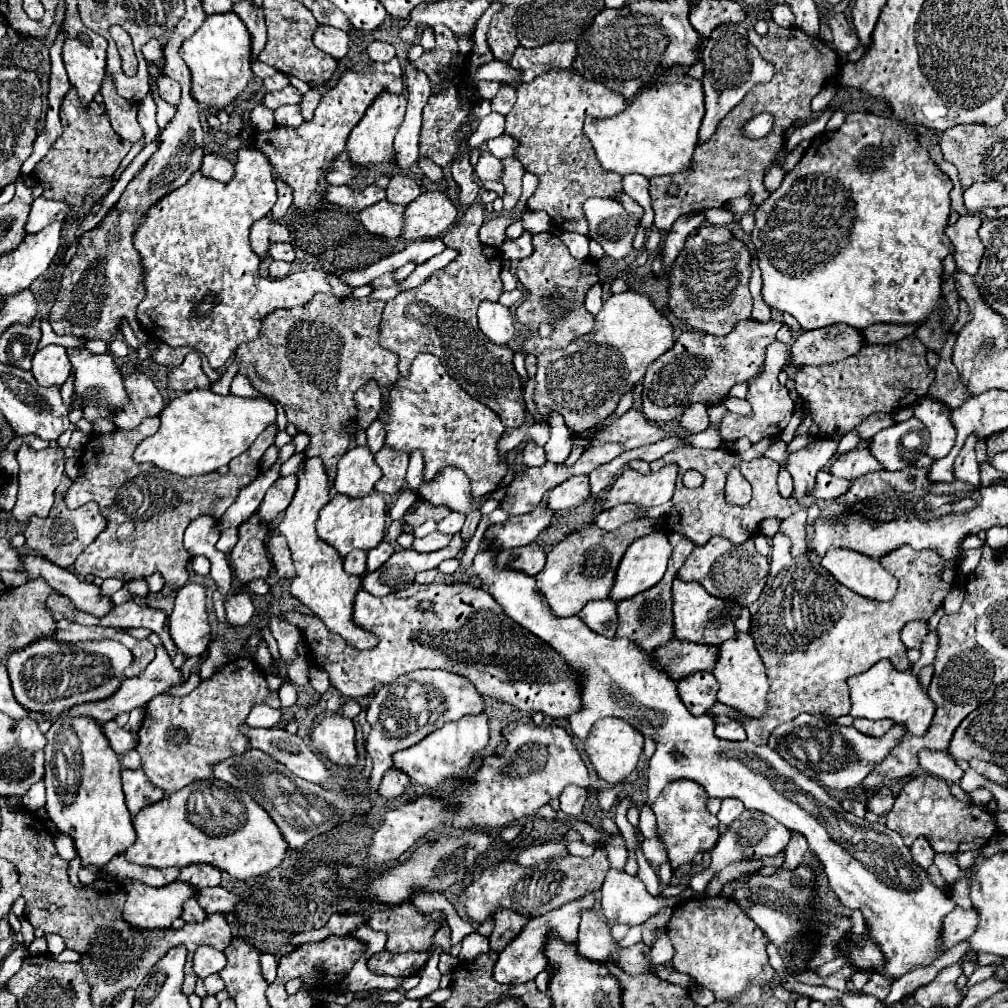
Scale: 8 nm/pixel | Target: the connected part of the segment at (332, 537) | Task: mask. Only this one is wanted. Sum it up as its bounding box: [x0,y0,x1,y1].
[316,492,386,556]

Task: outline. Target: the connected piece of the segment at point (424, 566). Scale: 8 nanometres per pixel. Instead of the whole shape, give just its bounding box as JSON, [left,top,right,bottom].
[362,534,466,596]

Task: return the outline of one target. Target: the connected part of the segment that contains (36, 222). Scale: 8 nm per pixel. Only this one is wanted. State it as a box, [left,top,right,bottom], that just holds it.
[24,198,68,234]

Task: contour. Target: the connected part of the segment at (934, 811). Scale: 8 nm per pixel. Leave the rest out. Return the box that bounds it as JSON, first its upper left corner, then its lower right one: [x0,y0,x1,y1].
[886,774,996,854]

